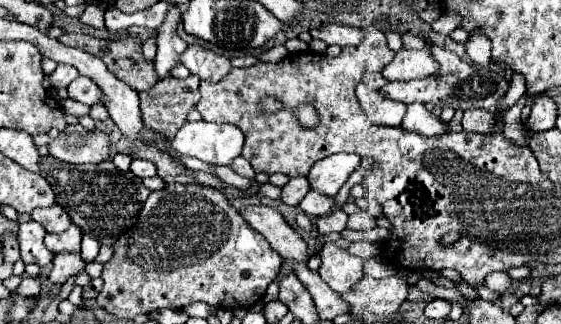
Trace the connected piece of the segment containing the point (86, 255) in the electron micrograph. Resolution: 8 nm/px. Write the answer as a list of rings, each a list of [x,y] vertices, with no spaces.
[[[84,233],[84,237],[82,237],[82,251],[80,251],[82,261],[84,263],[92,263],[94,257],[98,255],[98,249],[100,249],[100,243],[94,237],[90,237],[88,233]]]

